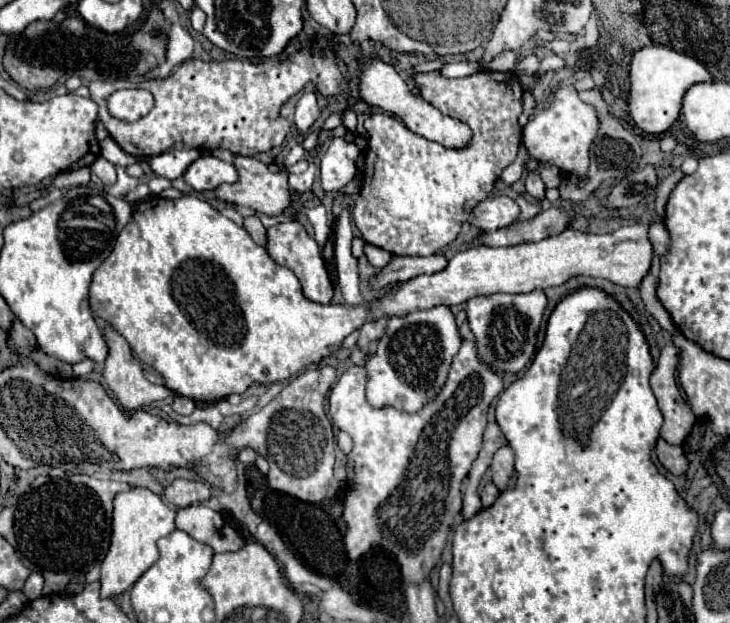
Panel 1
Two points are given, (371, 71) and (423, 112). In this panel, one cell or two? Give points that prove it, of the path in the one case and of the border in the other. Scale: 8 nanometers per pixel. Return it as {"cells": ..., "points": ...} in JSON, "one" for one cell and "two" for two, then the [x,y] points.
{"cells":"one","points":[[390,100]]}

